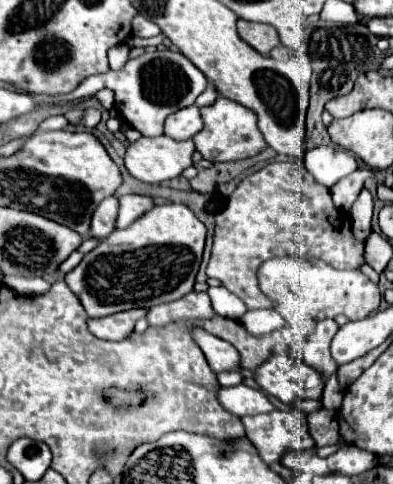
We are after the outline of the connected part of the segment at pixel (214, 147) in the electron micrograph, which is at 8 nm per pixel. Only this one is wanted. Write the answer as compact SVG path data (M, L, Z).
M218 97L212 105L200 109L204 119L204 129L196 133L194 143L196 151L202 153L204 159L218 163L218 161L236 161L258 155L266 149L264 135L256 125L256 113L252 109L244 109L244 105L236 105L236 101L228 101L226 97Z

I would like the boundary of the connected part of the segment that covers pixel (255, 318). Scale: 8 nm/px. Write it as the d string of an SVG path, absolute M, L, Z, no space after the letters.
M260 309L260 311L248 311L240 323L244 325L244 329L254 335L254 337L262 337L272 333L274 329L278 329L282 325L282 315L274 309Z

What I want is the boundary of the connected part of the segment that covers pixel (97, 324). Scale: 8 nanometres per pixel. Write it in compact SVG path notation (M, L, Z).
M132 309L132 311L122 311L100 319L88 319L88 329L98 339L122 341L132 335L134 323L144 315L146 315L146 309Z

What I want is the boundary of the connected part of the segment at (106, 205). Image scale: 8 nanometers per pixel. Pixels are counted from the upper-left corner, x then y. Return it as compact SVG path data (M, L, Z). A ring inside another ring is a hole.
M108 197L96 207L92 215L92 231L90 231L92 237L104 239L116 229L116 209L118 209L116 197Z

